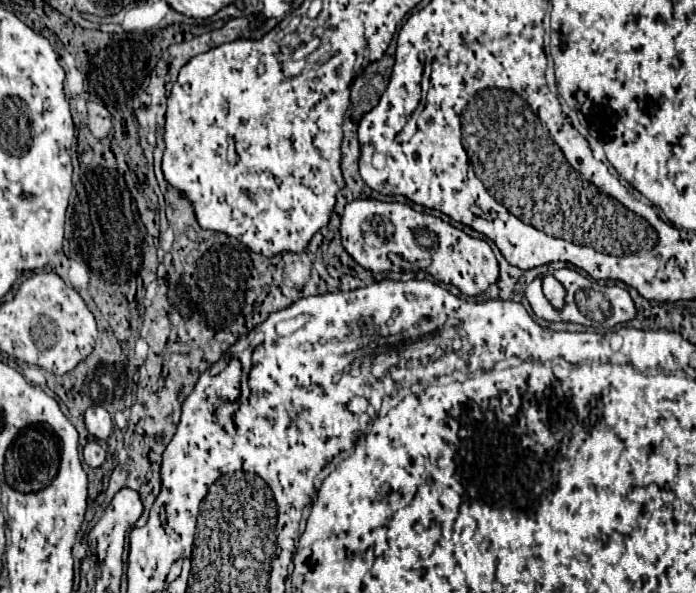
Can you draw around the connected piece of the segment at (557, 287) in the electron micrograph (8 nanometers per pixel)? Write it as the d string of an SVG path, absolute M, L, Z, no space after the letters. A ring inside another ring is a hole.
M546 273L546 279L544 279L542 287L544 287L544 295L550 301L550 305L556 307L556 309L562 309L564 307L564 297L566 297L564 285L558 279L554 279L552 275Z

